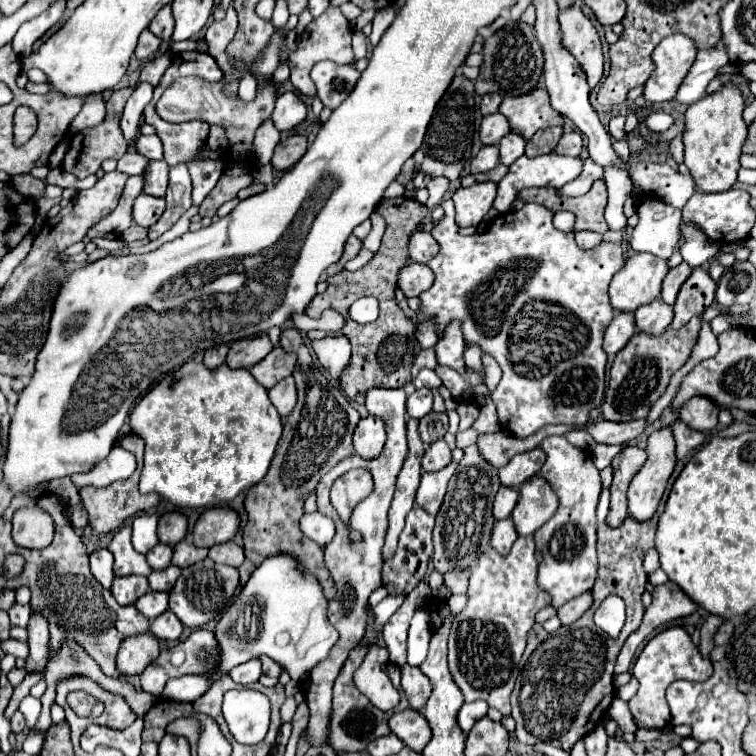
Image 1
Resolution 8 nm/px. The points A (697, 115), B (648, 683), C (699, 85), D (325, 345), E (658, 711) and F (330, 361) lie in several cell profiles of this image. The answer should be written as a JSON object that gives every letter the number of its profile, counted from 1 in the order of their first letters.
{"A":1,"B":2,"C":3,"D":4,"E":2,"F":4}

